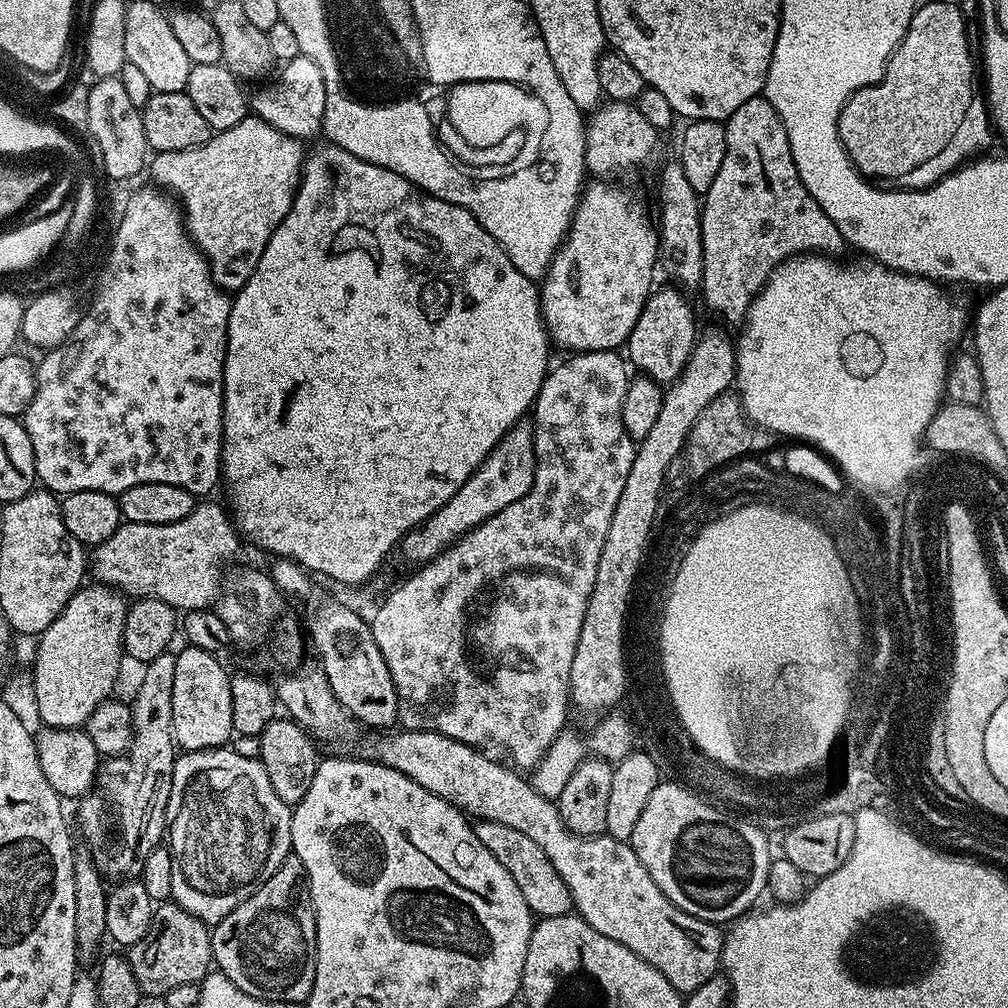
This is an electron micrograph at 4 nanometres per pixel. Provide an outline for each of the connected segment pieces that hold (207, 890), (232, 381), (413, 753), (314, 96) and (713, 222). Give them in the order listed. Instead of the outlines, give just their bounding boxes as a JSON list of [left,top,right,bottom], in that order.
[[166,747,292,926],[220,142,550,584],[359,731,725,994],[250,56,326,142],[700,95,846,326]]

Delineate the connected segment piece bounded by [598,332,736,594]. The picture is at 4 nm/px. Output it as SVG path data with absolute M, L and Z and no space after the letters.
M708 332L705 336L703 333L697 339L682 374L667 385L664 392L664 405L662 410L658 410L658 422L654 422L650 434L646 434L646 438L636 444L636 457L630 466L630 474L626 474L626 486L622 486L622 498L618 498L618 506L614 506L614 518L610 518L610 530L606 530L606 542L602 542L602 558L598 558L598 572L602 572L602 578L610 586L622 588L622 584L626 584L626 594L630 594L633 575L640 570L640 549L643 548L644 538L658 524L656 511L660 508L660 491L666 486L667 467L676 455L683 453L690 430L694 426L694 422L698 422L698 414L702 414L702 410L706 410L706 406L717 403L723 397L720 395L728 387L730 389L733 387L735 378L736 350L733 341L724 340L724 336L720 332Z

